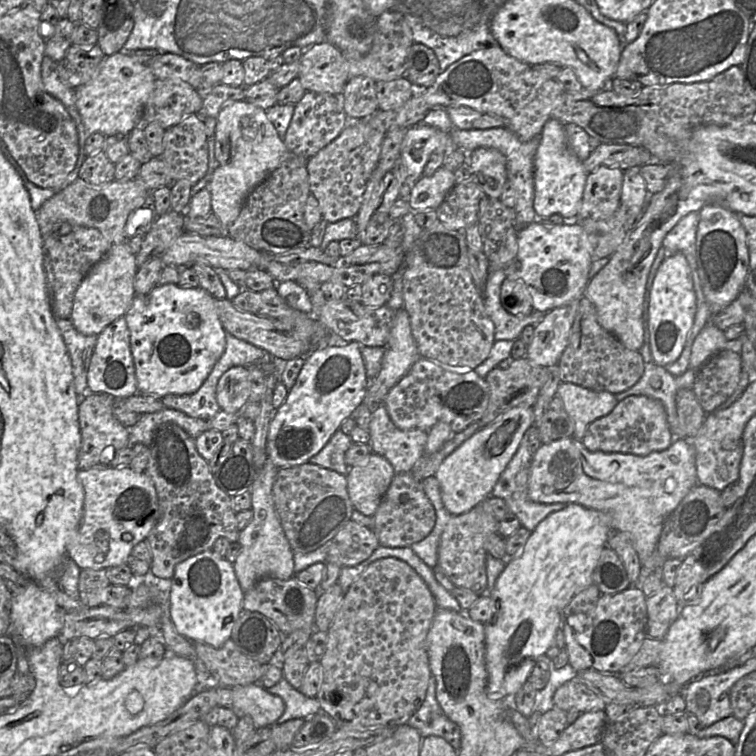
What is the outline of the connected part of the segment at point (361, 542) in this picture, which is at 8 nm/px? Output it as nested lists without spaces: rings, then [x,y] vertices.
[[[349,520],[330,541],[327,561],[341,568],[356,566],[369,558],[378,546],[372,529]]]

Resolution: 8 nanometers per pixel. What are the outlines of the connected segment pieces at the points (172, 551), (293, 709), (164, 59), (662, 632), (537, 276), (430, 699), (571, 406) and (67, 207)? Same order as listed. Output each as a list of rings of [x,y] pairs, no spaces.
[[[174,423],[159,427],[149,448],[145,473],[154,485],[159,503],[159,518],[146,537],[152,554],[150,572],[153,575],[171,579],[178,563],[211,550],[218,538],[239,541],[232,497],[217,486],[208,461],[196,449],[195,438],[181,427]]]
[[[284,678],[267,691],[281,697],[284,701],[284,712],[276,723],[280,724],[292,719],[308,719],[321,710],[321,705],[316,698],[305,696]]]
[[[159,54],[147,64],[156,79],[179,79],[199,91],[201,82],[200,68],[194,62],[177,54]]]
[[[663,585],[658,592],[647,597],[646,605],[646,635],[655,639],[663,639],[680,611],[680,603],[674,595],[673,588]]]
[[[536,219],[518,232],[517,254],[505,268],[505,275],[523,281],[535,310],[548,312],[583,296],[592,262],[582,220],[575,225],[554,225]]]
[[[431,677],[422,705],[406,724],[416,729],[423,738],[428,736],[443,738],[458,751],[461,745],[460,728],[443,712],[437,702],[435,688],[435,679]]]
[[[560,382],[556,396],[564,405],[566,412],[573,421],[573,437],[581,440],[590,423],[609,414],[618,404],[615,394],[608,391],[595,391],[573,383]]]
[[[77,178],[68,187],[48,199],[37,211],[42,246],[44,235],[56,231],[62,223],[68,223],[71,226],[95,228],[111,244],[124,243],[128,221],[131,222],[132,216],[142,207],[145,198],[150,193],[138,178],[128,181],[117,181],[115,179],[102,185],[92,185]]]

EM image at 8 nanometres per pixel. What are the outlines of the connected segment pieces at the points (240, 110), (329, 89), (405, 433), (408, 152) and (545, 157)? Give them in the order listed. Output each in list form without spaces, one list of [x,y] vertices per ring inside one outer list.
[[[247,100],[233,101],[226,104],[216,118],[216,135],[214,147],[217,167],[210,182],[211,211],[220,219],[224,227],[230,226],[238,217],[250,192],[263,182],[268,175],[284,160],[294,157],[275,127],[267,118],[266,111]]]
[[[326,41],[315,44],[298,62],[299,80],[306,92],[343,94],[349,80],[349,63],[338,48]]]
[[[383,402],[372,409],[368,432],[371,452],[386,458],[396,474],[410,472],[424,455],[428,431],[396,427]]]
[[[420,123],[406,130],[401,156],[413,181],[420,179],[430,155],[443,148],[445,156],[458,148],[448,132]]]
[[[549,119],[542,129],[534,156],[533,207],[537,218],[546,219],[559,214],[569,219],[578,215],[588,174],[583,161],[568,148],[564,123],[558,119]]]

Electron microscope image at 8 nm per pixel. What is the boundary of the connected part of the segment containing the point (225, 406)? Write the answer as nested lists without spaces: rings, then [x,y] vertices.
[[[234,366],[228,369],[220,377],[216,393],[221,410],[240,415],[249,402],[250,369],[246,366]]]

